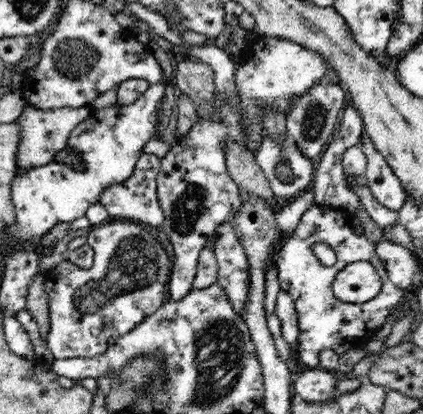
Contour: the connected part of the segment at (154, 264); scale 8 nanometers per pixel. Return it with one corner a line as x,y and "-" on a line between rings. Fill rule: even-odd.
110,219
93,226
86,235
73,238
67,250
78,250
84,244
94,250
90,268
78,267
66,259
42,275
50,318
45,342
55,360
94,358
104,354
116,344
119,336
130,332
168,300
170,256
160,241
140,225

